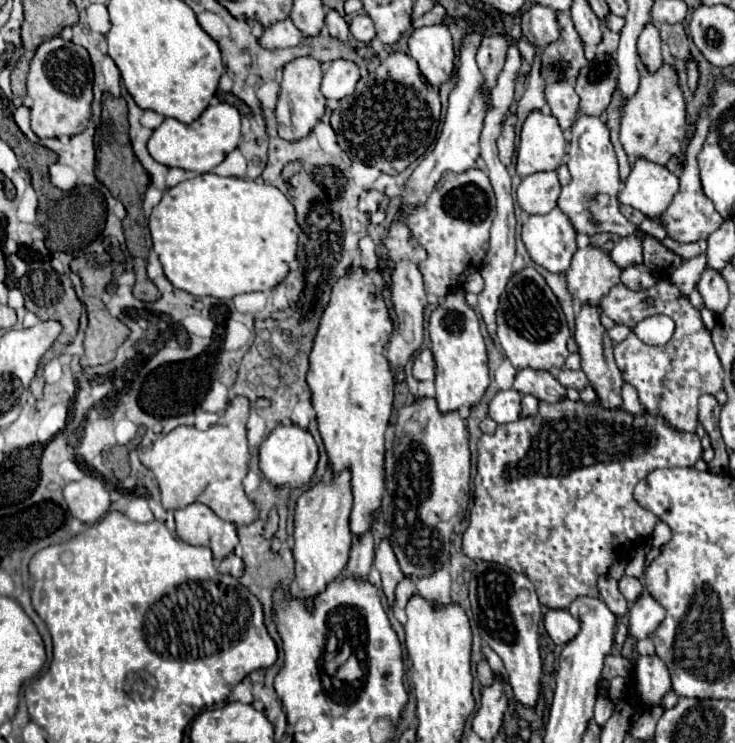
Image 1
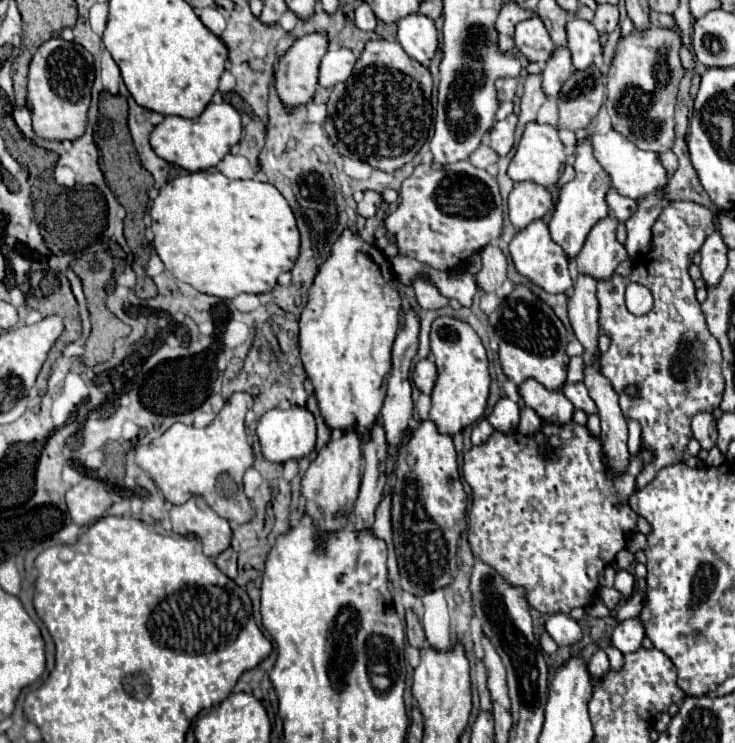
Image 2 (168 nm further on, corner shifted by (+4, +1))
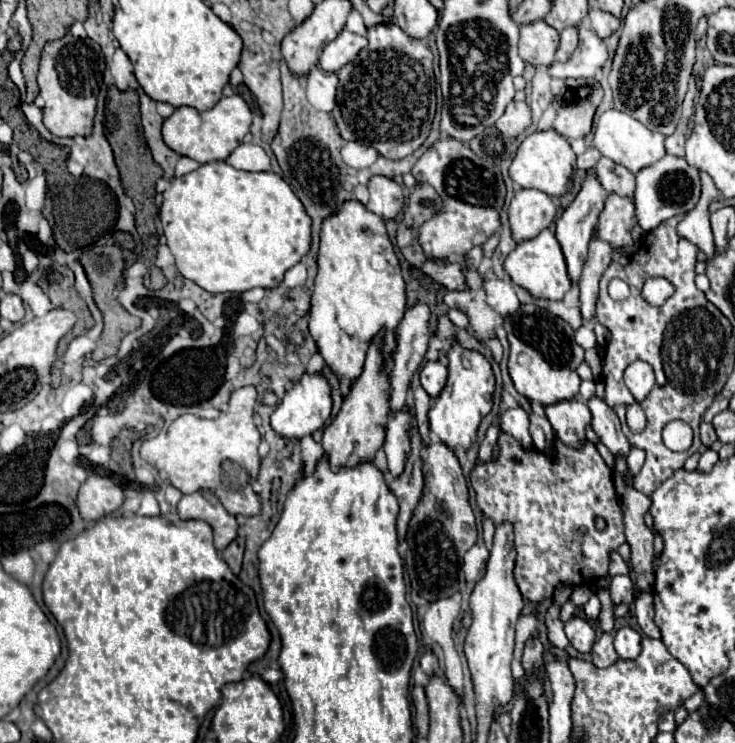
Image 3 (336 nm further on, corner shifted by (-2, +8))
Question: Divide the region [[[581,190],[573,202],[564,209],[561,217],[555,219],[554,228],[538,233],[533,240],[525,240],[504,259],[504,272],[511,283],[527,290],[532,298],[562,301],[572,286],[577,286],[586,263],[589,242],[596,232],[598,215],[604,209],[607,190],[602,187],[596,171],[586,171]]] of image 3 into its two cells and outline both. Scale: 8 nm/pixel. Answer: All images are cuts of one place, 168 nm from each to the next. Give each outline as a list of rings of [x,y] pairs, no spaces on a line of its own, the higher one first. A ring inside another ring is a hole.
[[[594,169],[587,170],[585,176],[583,184],[581,184],[582,189],[579,190],[573,202],[564,209],[561,217],[555,219],[553,228],[564,254],[568,277],[570,277],[571,284],[574,286],[578,285],[580,277],[582,277],[583,265],[587,260],[589,242],[593,233],[596,232],[598,215],[604,209],[604,202],[607,196],[607,190],[600,184]]]
[[[552,229],[542,230],[533,240],[517,244],[504,259],[503,268],[506,275],[511,278],[511,283],[527,290],[532,298],[562,301],[573,286],[568,277],[564,254]]]

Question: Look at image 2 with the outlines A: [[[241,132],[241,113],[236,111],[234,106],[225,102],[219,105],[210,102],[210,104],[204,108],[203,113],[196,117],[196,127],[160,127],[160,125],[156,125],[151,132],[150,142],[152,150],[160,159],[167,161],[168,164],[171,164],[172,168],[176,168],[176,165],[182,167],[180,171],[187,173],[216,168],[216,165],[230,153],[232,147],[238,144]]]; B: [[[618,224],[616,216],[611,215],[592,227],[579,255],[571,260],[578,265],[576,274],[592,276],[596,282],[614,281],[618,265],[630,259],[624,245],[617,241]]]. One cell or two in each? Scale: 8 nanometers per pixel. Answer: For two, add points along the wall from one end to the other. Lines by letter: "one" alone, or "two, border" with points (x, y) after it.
A: one
B: one

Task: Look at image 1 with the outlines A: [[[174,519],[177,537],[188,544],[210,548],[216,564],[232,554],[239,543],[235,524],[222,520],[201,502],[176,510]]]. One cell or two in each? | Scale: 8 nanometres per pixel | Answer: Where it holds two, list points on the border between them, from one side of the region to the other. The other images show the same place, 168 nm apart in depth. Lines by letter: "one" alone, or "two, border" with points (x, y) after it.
A: one

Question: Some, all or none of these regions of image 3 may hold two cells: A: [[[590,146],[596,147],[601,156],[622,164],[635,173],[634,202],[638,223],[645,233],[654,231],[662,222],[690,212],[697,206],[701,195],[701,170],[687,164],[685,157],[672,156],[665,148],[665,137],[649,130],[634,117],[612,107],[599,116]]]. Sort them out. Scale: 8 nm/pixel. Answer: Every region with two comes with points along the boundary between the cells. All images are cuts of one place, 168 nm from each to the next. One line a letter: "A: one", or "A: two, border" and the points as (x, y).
A: two, border (666, 152), (656, 162), (643, 167), (635, 173)

